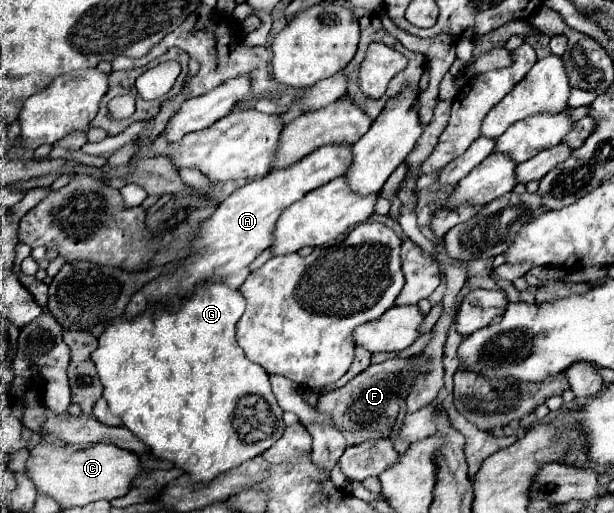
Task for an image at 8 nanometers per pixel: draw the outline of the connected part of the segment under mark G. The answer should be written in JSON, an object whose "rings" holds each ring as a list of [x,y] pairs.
{"rings":[[[204,282],[180,310],[152,308],[134,320],[114,320],[98,338],[98,348],[92,354],[108,410],[120,416],[124,428],[138,436],[156,458],[172,462],[190,474],[192,482],[210,482],[218,474],[264,454],[284,432],[282,408],[270,390],[268,372],[248,360],[236,342],[236,324],[244,308],[246,300],[240,290]]]}

